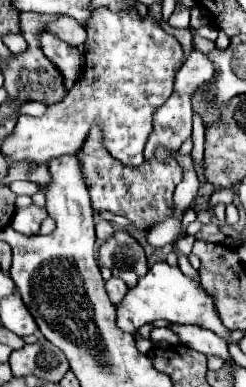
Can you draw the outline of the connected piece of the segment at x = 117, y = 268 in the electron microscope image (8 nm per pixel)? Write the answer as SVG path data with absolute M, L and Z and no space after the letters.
M125 230L115 232L107 238L107 242L103 242L103 246L99 246L99 260L129 288L135 286L137 280L149 270L141 244Z

